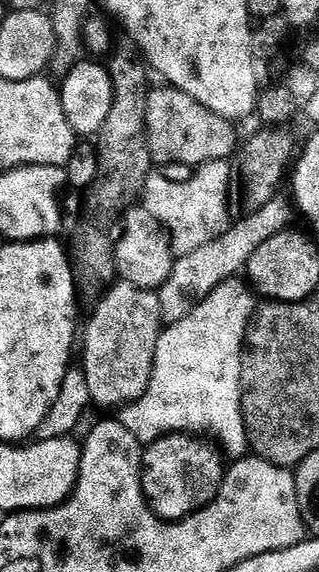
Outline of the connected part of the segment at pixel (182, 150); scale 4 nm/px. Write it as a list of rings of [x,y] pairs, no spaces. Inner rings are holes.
[[[170,85],[162,86],[147,92],[147,140],[152,164],[180,163],[183,167],[198,169],[206,163],[230,160],[230,155],[240,150],[241,138],[228,116],[210,111],[207,104],[199,103],[184,91]]]

